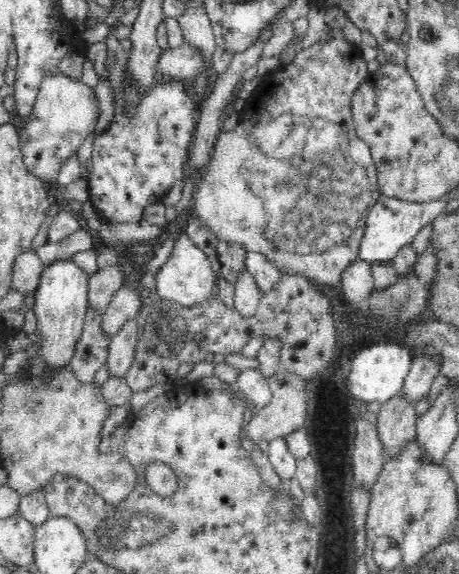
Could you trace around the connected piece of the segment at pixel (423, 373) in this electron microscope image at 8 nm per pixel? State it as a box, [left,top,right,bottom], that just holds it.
[399,356,439,403]

